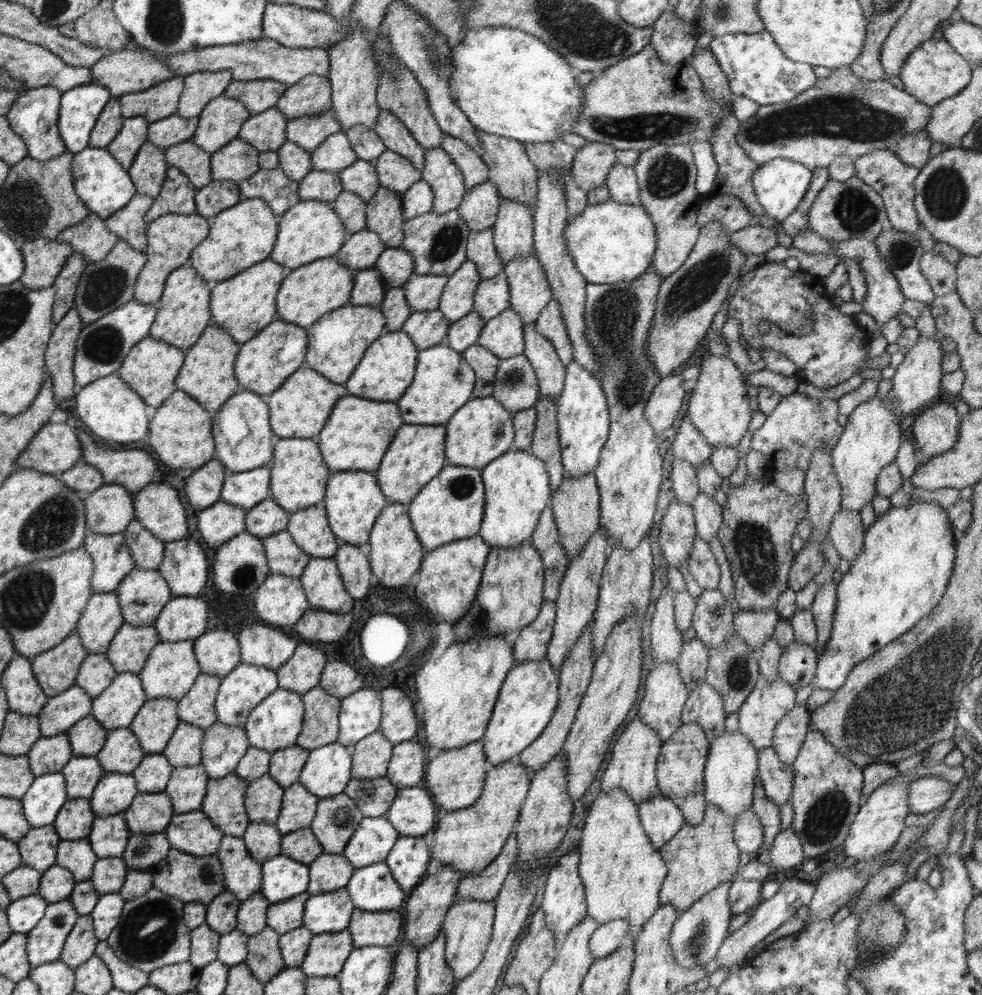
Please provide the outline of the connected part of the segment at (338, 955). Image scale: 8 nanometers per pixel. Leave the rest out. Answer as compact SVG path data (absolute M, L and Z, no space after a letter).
M350 931L313 935L301 969L307 977L336 977L353 949Z

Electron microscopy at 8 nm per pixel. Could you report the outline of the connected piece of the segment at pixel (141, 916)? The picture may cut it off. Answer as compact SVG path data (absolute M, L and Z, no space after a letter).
M152 888L140 898L125 902L120 920L106 941L118 958L142 972L186 962L191 953L191 929L183 919L184 905L179 898Z

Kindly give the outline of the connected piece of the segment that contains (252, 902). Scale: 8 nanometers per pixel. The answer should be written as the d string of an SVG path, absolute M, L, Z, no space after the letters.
M261 892L251 894L240 903L235 928L248 936L262 932L267 926L267 908L270 905Z

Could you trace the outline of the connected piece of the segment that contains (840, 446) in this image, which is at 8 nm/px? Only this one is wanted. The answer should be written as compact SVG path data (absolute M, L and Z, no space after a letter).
M875 396L861 402L847 417L842 436L830 453L832 466L841 484L841 508L859 514L860 509L877 495L877 478L881 470L897 457L902 434L897 410L887 406L886 397Z

